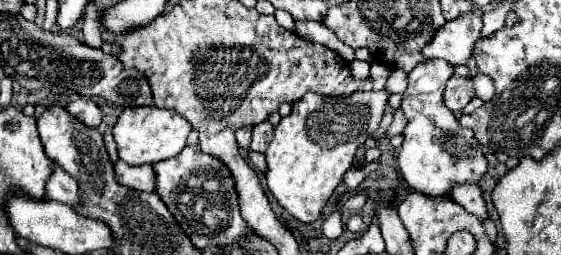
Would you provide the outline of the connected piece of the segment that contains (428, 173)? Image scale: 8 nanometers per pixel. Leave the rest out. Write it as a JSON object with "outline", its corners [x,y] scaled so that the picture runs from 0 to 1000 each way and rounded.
{"outline":[[[761,231],[747,247],[725,294],[729,341],[722,349],[715,396],[715,435],[725,459],[725,490],[718,514],[718,576],[711,592],[708,647],[715,694],[729,718],[733,741],[772,773],[800,765],[807,718],[825,718],[825,710],[850,718],[857,686],[868,671],[868,631],[857,600],[854,561],[847,553],[840,514],[825,498],[818,545],[818,482],[790,404],[790,341],[804,294],[807,271],[797,239]]]}

